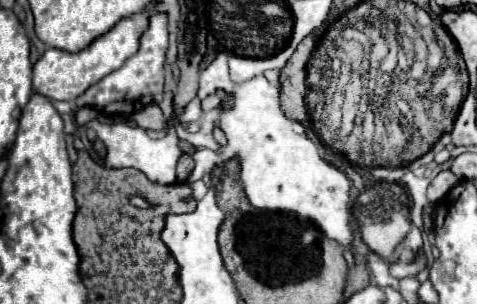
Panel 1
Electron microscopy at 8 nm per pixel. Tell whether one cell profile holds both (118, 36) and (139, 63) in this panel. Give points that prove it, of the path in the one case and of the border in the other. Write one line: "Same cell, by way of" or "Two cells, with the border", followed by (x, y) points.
Two cells, with the border (73, 103), (89, 87), (101, 81), (109, 73), (122, 67), (129, 57), (137, 53), (142, 34), (149, 28), (153, 12)

